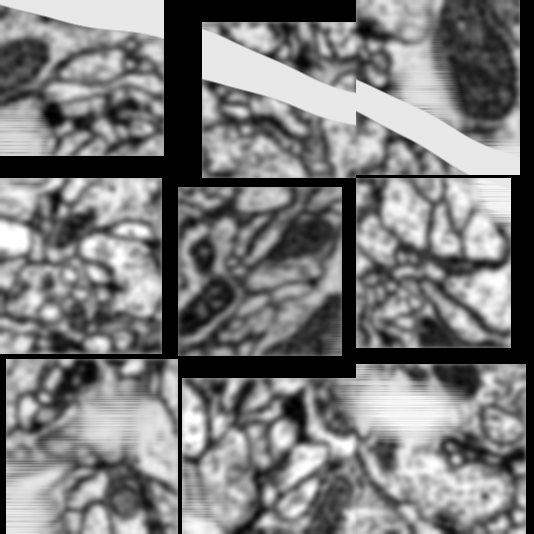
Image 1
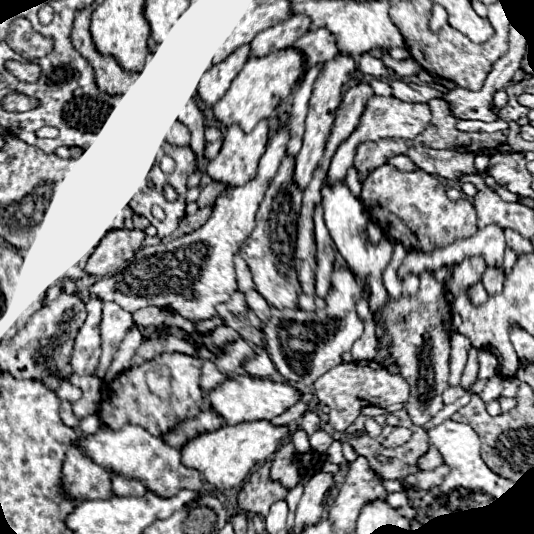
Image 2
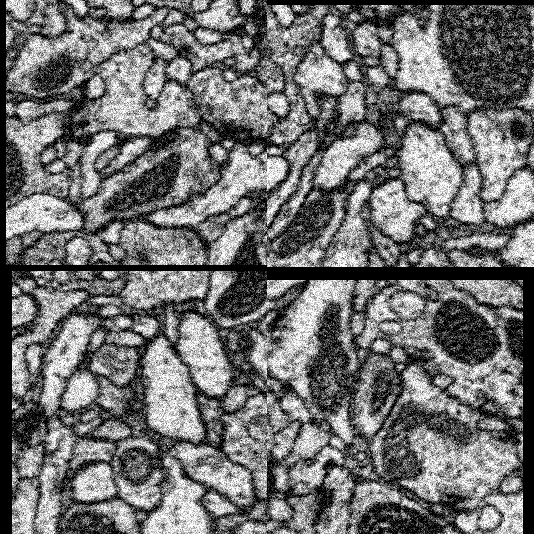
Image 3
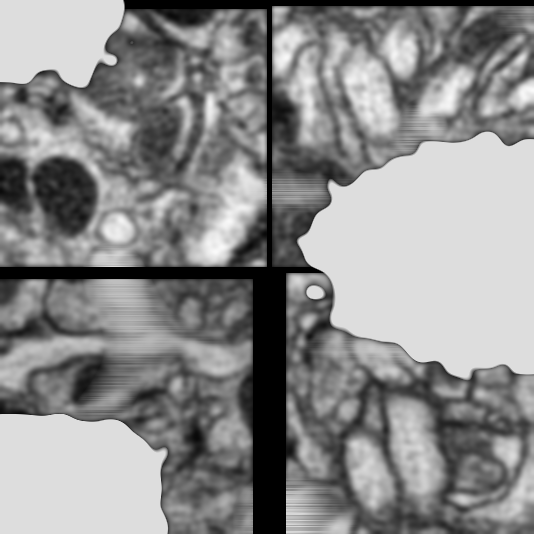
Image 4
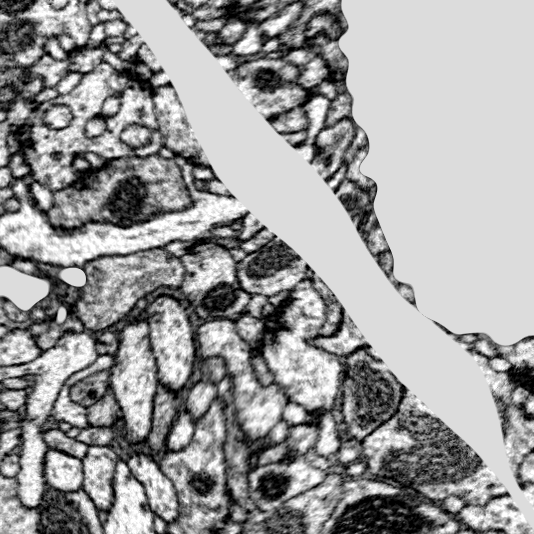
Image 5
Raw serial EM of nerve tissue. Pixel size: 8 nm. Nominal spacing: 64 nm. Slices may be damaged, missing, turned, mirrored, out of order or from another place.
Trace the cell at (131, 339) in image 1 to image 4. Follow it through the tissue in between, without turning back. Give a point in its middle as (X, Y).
(447, 511)

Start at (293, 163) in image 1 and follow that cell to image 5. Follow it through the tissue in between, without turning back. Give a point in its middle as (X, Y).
(258, 90)

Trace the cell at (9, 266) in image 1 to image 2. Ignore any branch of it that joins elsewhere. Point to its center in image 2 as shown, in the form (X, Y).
(428, 461)

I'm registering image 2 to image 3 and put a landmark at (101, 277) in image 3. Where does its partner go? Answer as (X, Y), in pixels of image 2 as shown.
(370, 435)

